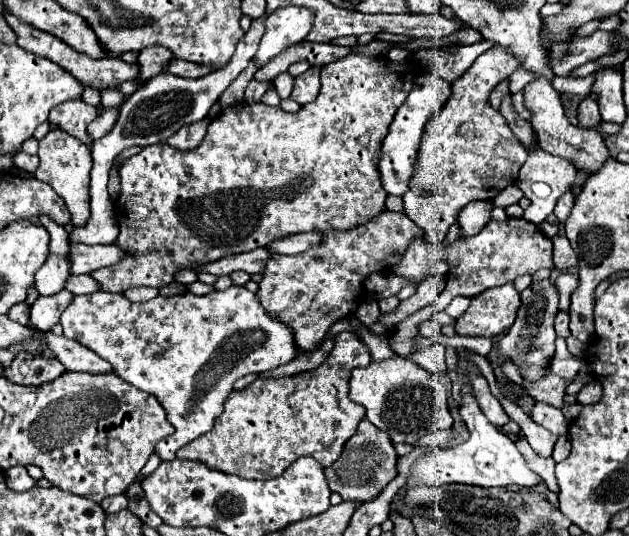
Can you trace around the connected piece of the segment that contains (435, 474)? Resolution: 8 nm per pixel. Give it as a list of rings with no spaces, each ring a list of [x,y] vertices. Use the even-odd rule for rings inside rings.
[[[455,349],[455,359],[457,359],[455,371],[461,381],[461,401],[463,401],[459,413],[469,430],[470,437],[465,443],[455,445],[451,449],[437,449],[433,453],[425,453],[423,457],[419,457],[411,469],[413,479],[419,485],[431,485],[431,487],[447,485],[447,483],[467,483],[467,485],[481,485],[481,487],[509,487],[509,485],[531,487],[531,485],[537,485],[541,481],[541,477],[527,467],[527,463],[525,463],[523,455],[517,451],[515,443],[507,435],[503,435],[497,427],[493,427],[481,411],[481,407],[475,399],[473,385],[469,381],[469,373],[471,371],[479,373],[479,367],[467,359],[467,353],[471,353],[471,351]]]

